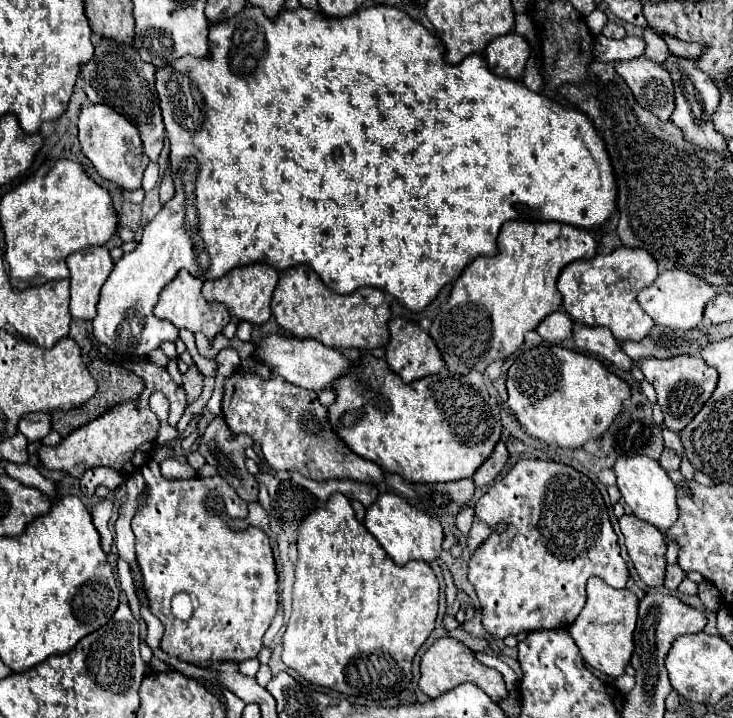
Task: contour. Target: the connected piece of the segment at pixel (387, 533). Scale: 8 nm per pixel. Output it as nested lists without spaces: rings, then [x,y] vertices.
[[[395,492],[379,494],[379,498],[367,508],[363,524],[375,536],[375,540],[385,548],[385,552],[393,558],[393,562],[399,566],[403,566],[411,560],[431,562],[431,560],[439,558],[439,554],[441,554],[443,528],[441,528],[439,520],[435,520],[429,514],[407,504]]]

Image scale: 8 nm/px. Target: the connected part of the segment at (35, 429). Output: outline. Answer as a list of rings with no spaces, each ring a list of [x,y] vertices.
[[[33,412],[33,414],[25,414],[19,424],[17,424],[17,430],[29,440],[29,442],[35,442],[35,440],[41,440],[43,436],[49,434],[49,416],[45,412]]]

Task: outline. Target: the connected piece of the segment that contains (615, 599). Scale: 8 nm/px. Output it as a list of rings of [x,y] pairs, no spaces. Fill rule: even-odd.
[[[593,576],[587,582],[587,602],[575,622],[569,626],[569,634],[575,640],[581,656],[593,668],[605,672],[607,676],[625,674],[625,666],[633,654],[633,630],[637,622],[637,596],[631,590],[617,590],[607,586],[601,578]]]

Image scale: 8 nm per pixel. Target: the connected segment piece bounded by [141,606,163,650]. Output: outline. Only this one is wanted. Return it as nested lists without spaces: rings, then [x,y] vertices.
[[[141,606],[141,616],[145,618],[147,622],[147,628],[149,628],[149,634],[147,634],[147,646],[151,650],[157,650],[159,648],[159,642],[161,642],[161,636],[163,636],[163,624],[159,618],[155,618],[151,614],[151,610],[147,606]]]

